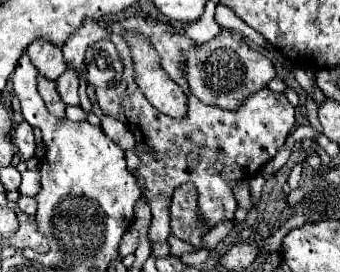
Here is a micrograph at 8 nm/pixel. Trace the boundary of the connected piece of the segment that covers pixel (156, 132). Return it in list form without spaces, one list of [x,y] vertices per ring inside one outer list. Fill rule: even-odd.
[[[142,17],[124,19],[122,23],[110,23],[110,41],[116,45],[122,61],[124,61],[124,75],[114,89],[98,91],[98,103],[104,113],[124,121],[128,129],[136,137],[136,149],[140,153],[142,165],[134,171],[134,177],[144,177],[146,191],[144,195],[152,207],[152,225],[150,225],[150,239],[152,243],[166,241],[170,235],[170,201],[172,193],[182,183],[192,183],[198,189],[198,207],[202,213],[202,225],[212,231],[218,223],[226,221],[222,217],[234,217],[236,199],[232,195],[232,181],[234,179],[250,179],[260,173],[262,165],[266,165],[278,149],[284,145],[286,137],[294,127],[294,107],[288,103],[284,93],[272,93],[270,89],[260,89],[248,99],[238,111],[224,111],[218,107],[204,105],[188,91],[186,79],[178,71],[178,59],[182,59],[182,51],[192,47],[194,41],[176,35],[174,29],[166,27],[164,23],[156,23]],[[124,31],[144,35],[156,49],[160,57],[162,69],[176,81],[188,99],[188,115],[184,119],[174,119],[158,109],[154,109],[148,99],[142,95],[134,81],[134,65],[130,45],[124,39]]]

